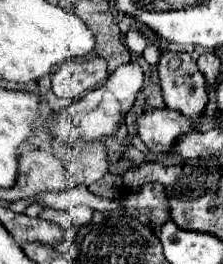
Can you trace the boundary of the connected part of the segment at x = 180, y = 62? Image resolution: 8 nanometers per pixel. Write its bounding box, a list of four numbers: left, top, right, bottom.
[159,50,207,124]

